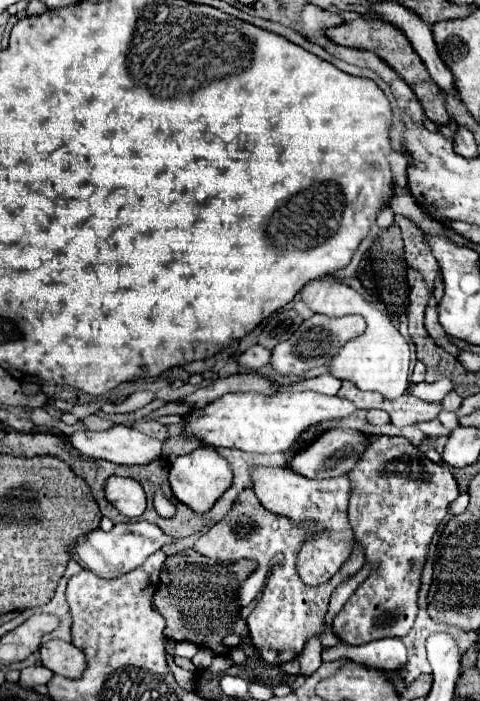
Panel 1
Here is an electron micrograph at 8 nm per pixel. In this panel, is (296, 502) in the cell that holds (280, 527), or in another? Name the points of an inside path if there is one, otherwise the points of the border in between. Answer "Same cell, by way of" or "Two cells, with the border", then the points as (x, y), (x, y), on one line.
Two cells, with the border (254, 489), (259, 502), (269, 512), (277, 516), (284, 516), (295, 524), (306, 525), (310, 529)

